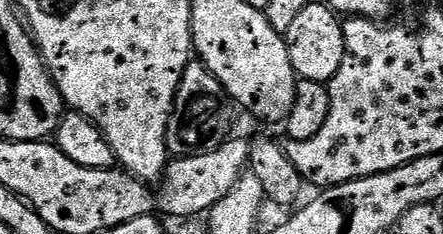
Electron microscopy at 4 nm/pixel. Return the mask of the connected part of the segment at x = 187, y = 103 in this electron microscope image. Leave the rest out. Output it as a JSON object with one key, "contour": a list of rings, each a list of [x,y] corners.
{"contour":[[[199,58],[189,60],[178,82],[172,120],[168,124],[169,153],[179,158],[217,152],[233,135],[232,108],[234,101],[226,94],[222,82],[210,74],[210,70]]]}

